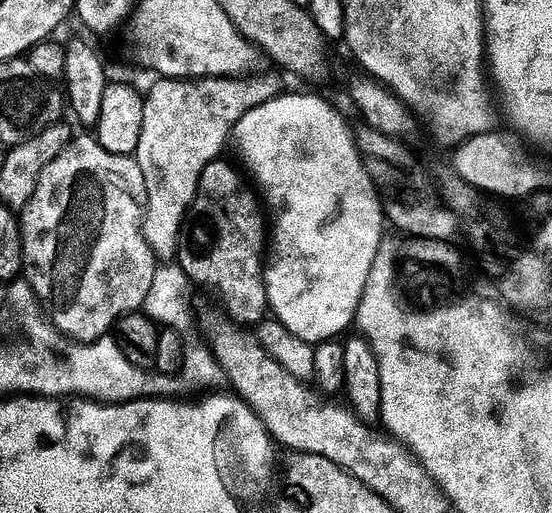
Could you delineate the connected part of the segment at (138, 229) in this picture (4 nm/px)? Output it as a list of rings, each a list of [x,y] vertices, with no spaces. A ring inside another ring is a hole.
[[[73,137],[67,148],[58,155],[54,164],[42,172],[42,180],[38,180],[38,192],[34,192],[34,200],[22,211],[20,227],[24,237],[24,274],[32,272],[32,291],[36,293],[36,299],[43,306],[53,326],[75,342],[97,342],[100,338],[107,338],[113,333],[114,327],[121,318],[128,314],[137,313],[143,307],[146,296],[157,285],[156,265],[158,259],[144,235],[144,206],[148,202],[146,196],[146,180],[142,176],[142,168],[136,162],[135,157],[126,155],[112,155],[95,137]]]

